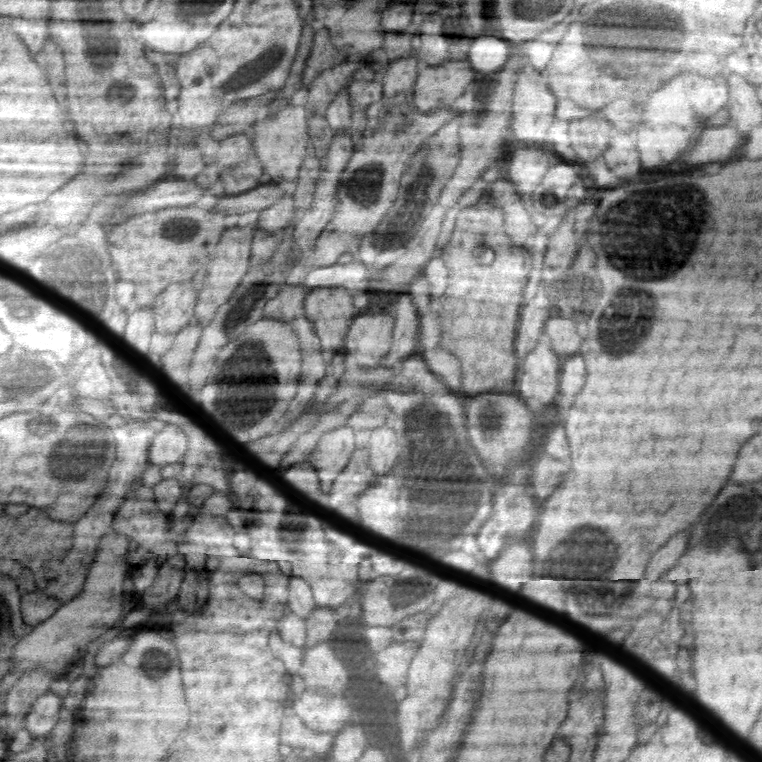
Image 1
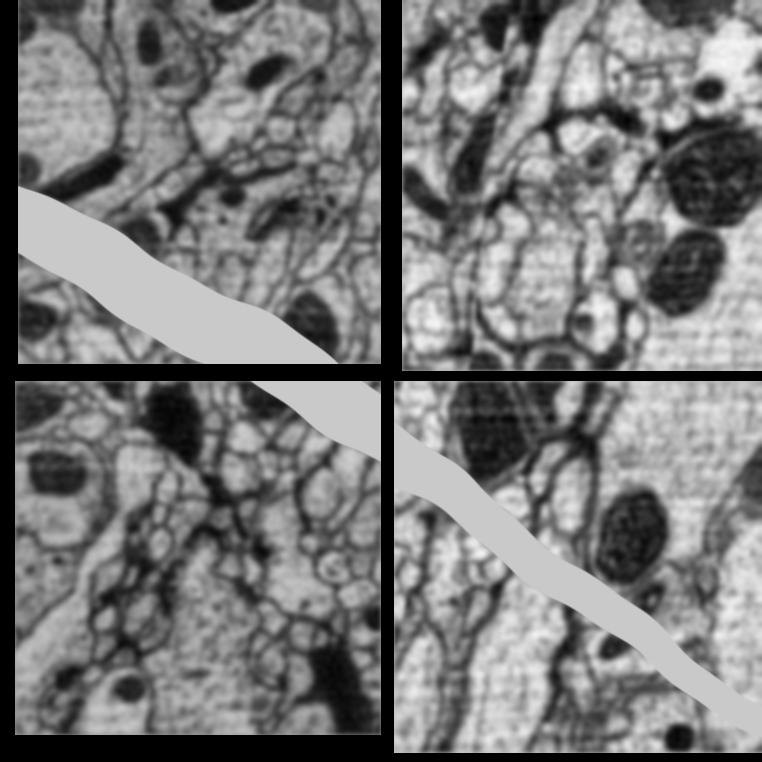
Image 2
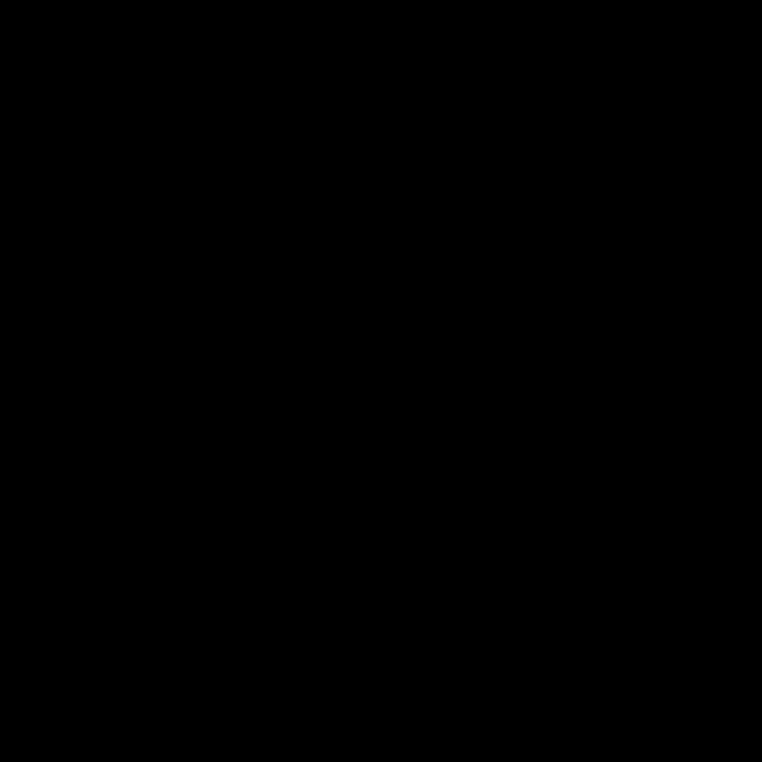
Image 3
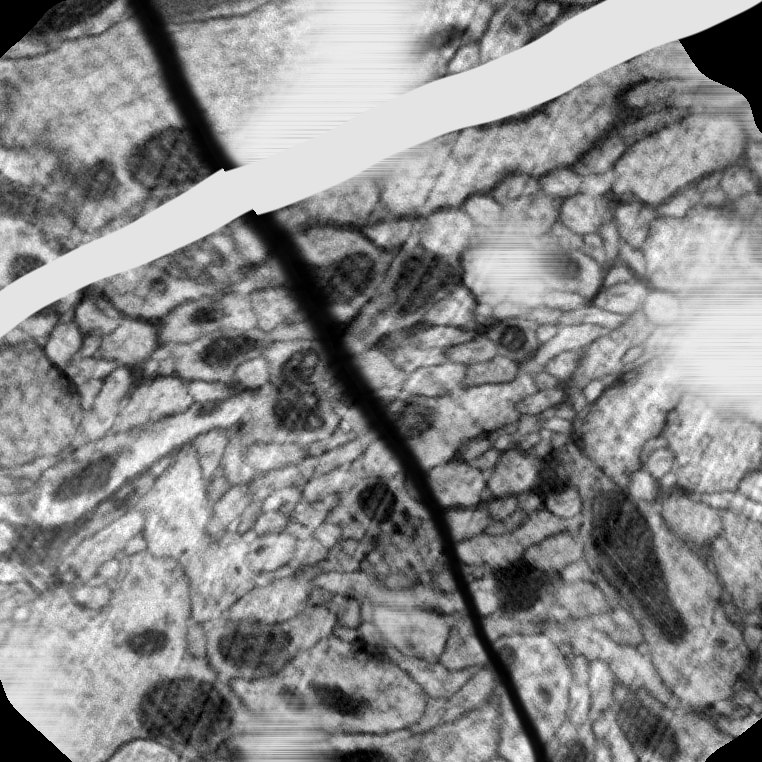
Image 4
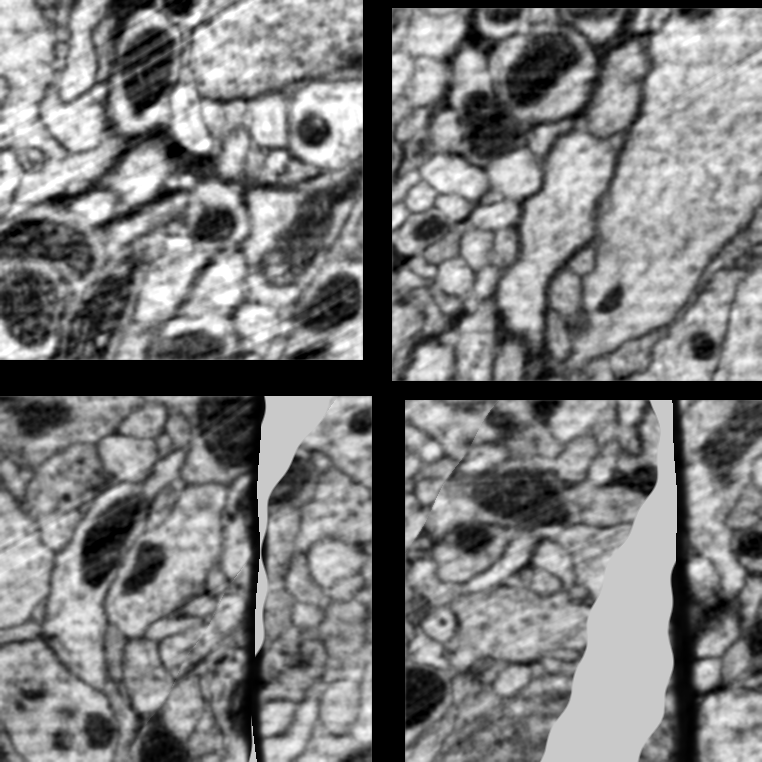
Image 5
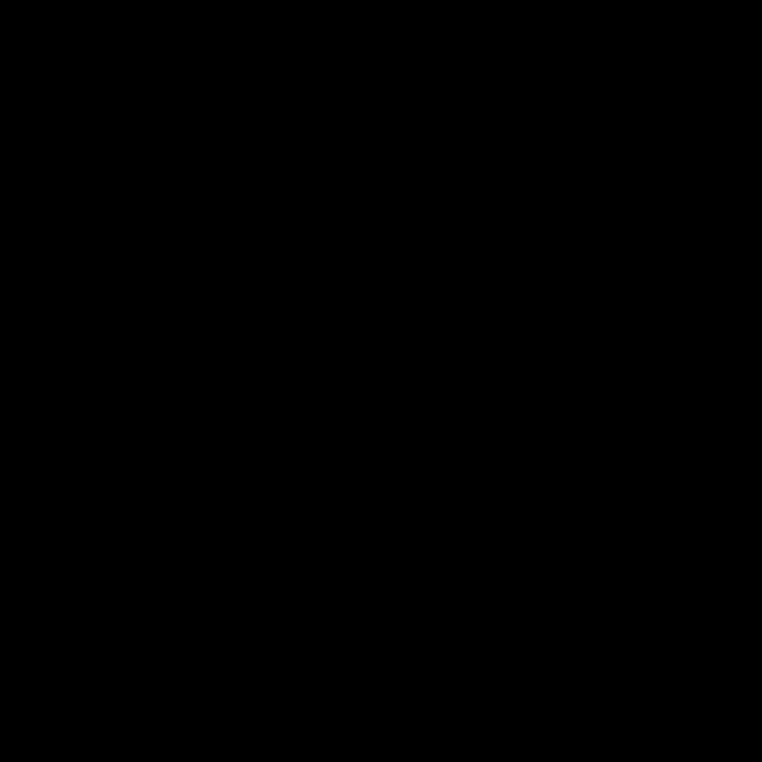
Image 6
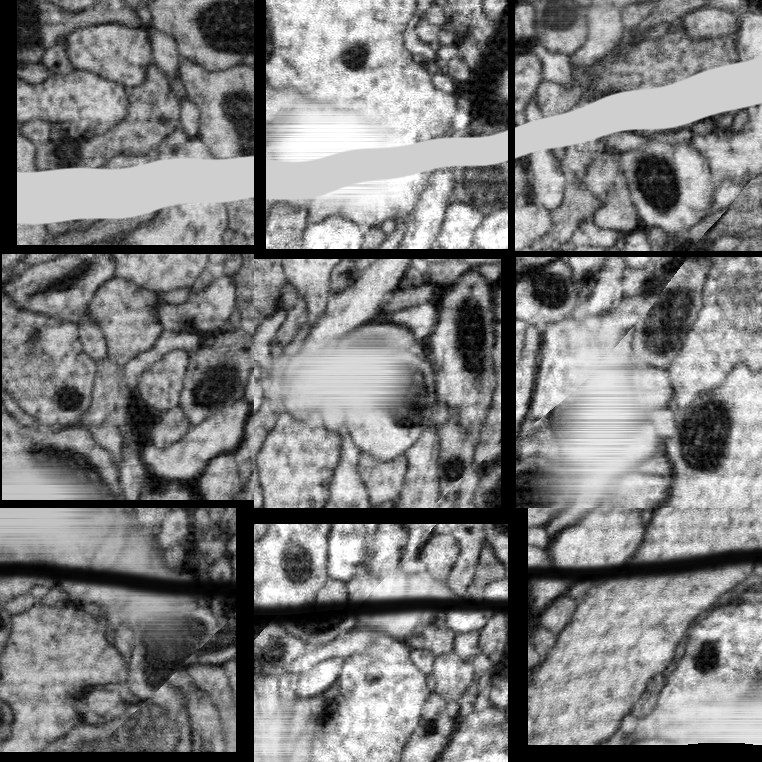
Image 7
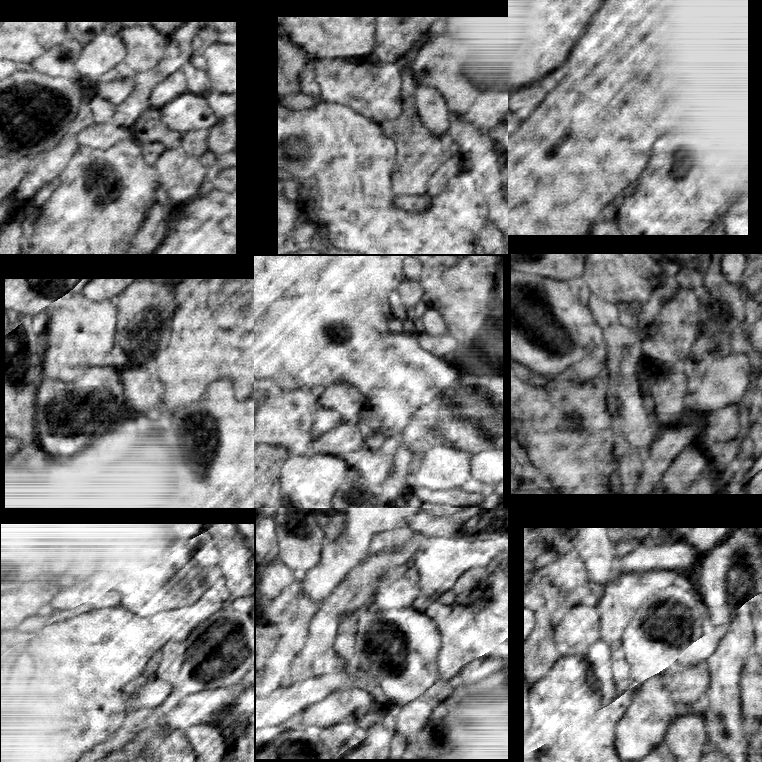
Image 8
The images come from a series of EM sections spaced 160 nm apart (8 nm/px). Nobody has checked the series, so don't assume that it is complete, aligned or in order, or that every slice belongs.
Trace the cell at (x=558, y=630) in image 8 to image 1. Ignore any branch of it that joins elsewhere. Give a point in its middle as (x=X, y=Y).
(x=330, y=307)

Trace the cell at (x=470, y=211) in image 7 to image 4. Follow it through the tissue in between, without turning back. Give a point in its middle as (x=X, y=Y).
(x=177, y=520)

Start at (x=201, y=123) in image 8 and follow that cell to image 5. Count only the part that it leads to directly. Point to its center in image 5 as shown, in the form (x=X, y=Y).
(x=494, y=217)

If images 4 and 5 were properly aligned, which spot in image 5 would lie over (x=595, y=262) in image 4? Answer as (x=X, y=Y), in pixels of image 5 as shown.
(x=405, y=259)

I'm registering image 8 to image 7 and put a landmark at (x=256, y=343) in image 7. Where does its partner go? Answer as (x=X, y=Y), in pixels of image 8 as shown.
(x=530, y=571)

